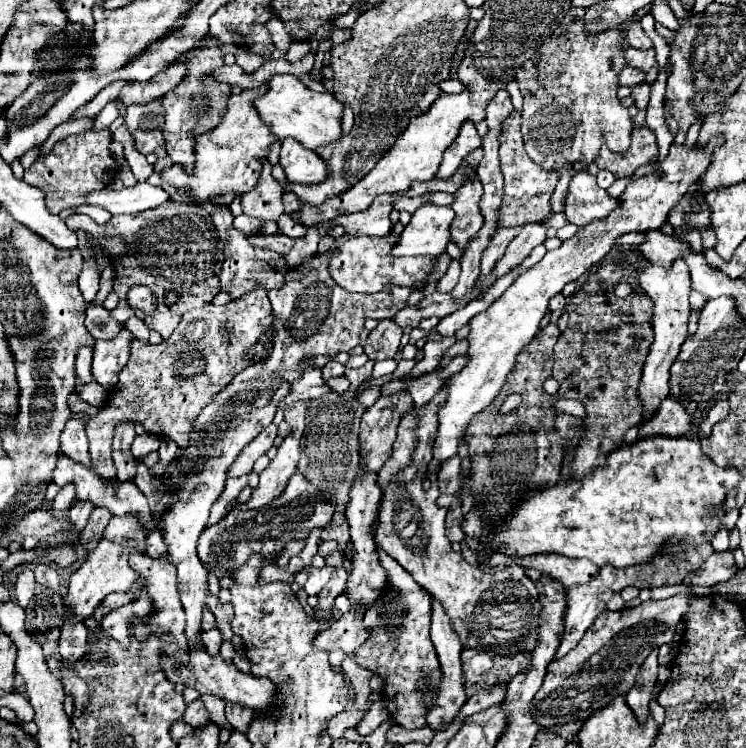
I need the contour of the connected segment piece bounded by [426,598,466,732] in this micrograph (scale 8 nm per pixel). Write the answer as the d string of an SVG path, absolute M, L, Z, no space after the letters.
M432 598L432 642L434 642L436 652L438 652L442 680L438 684L438 696L436 696L436 700L428 708L426 722L428 722L428 726L434 732L442 732L442 730L446 730L456 720L460 708L466 702L466 692L464 692L464 674L462 674L462 662L460 662L462 642L460 642L458 634L454 632L450 618L444 614L444 608L442 608L440 600L436 600L436 598Z

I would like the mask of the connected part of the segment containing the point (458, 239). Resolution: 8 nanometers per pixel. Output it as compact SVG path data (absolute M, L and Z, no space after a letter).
M470 174L472 178L462 184L462 188L454 194L456 200L452 204L452 210L456 212L456 218L450 226L452 240L460 246L466 248L466 242L478 234L478 230L484 226L482 214L478 210L478 200L482 196L482 184L478 180L478 174Z

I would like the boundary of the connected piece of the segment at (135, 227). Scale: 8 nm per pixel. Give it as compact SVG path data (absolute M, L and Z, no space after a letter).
M174 200L174 202L166 202L158 208L146 210L146 212L138 212L138 214L130 214L130 216L112 216L110 222L104 226L96 224L90 216L74 214L66 220L66 224L72 230L84 230L86 234L90 232L98 244L100 244L100 238L112 238L112 236L120 236L124 240L124 244L126 244L124 254L110 254L108 250L102 250L102 254L112 264L114 292L120 298L120 303L110 311L110 314L121 324L135 315L135 310L126 303L126 292L134 284L148 286L154 294L160 294L160 298L164 298L168 290L178 294L178 300L174 304L167 306L164 302L166 314L156 312L154 318L145 320L148 328L154 328L164 340L178 326L180 318L186 310L210 304L214 300L214 296L220 292L218 276L220 276L222 260L224 260L222 242L218 238L218 232L214 228L204 204L186 204L186 202Z

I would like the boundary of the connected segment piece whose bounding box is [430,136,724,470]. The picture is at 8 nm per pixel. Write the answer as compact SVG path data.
M714 136L706 146L684 146L672 144L668 156L662 164L654 164L652 172L628 182L626 190L618 196L618 208L614 208L604 220L590 222L580 226L578 232L562 242L558 250L546 252L546 256L534 264L530 270L520 274L514 284L484 312L476 314L470 320L470 362L462 368L462 372L450 376L442 390L448 394L446 404L438 410L438 436L434 440L434 460L430 462L430 470L436 470L444 460L458 452L460 434L468 426L470 418L490 406L490 402L498 396L500 388L506 382L506 376L514 368L518 352L536 336L540 328L540 320L548 310L548 300L562 292L568 282L578 280L584 272L596 266L616 244L616 238L628 232L648 232L660 230L672 206L686 194L688 186L698 182L712 162L712 152L718 144L722 144L722 136Z

